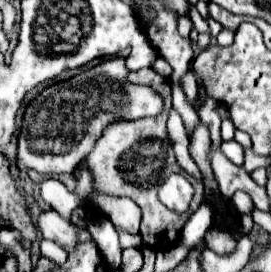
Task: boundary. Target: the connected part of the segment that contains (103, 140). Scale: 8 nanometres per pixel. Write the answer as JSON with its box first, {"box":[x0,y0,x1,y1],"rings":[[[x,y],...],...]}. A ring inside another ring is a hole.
{"box":[89,108,191,250],"rings":[[[167,108],[159,118],[141,118],[141,120],[117,120],[105,128],[103,136],[97,140],[93,152],[89,154],[89,168],[93,172],[95,190],[93,194],[111,194],[131,198],[143,212],[141,234],[149,248],[163,250],[179,240],[179,232],[189,220],[191,212],[177,214],[165,208],[157,198],[157,188],[165,180],[167,166],[173,164],[173,148],[167,138],[167,128],[163,118]],[[165,234],[165,238],[155,238]]]}

